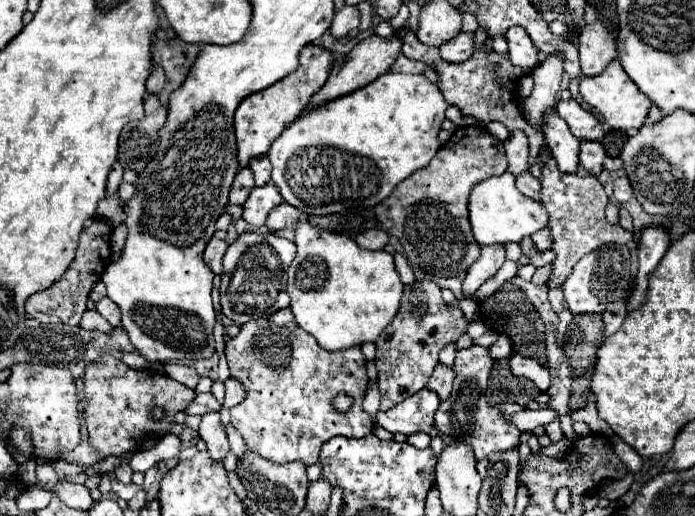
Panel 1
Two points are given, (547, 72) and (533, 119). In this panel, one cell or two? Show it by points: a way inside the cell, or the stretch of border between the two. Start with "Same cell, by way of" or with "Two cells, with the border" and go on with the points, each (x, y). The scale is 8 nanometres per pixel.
Same cell, by way of (544, 96)

